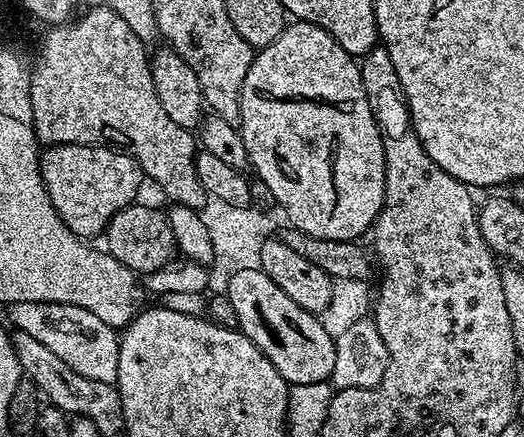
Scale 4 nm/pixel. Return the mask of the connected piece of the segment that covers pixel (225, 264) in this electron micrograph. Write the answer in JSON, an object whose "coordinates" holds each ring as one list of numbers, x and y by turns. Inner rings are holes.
{"coordinates":[[207,199,206,205,201,207,200,216,211,237,215,267,218,266,224,274,261,269,261,249,267,238,290,226,290,217,284,207,278,203,271,207,267,213,262,213,254,206,236,208,224,203,224,200]]}

